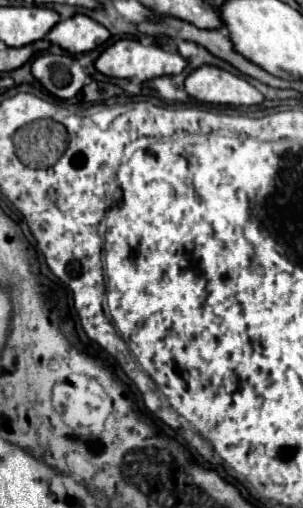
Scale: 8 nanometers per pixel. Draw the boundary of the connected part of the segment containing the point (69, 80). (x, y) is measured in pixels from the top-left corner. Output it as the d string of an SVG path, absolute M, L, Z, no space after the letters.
M40 55L32 63L32 75L58 99L74 97L86 83L86 71L72 55Z

